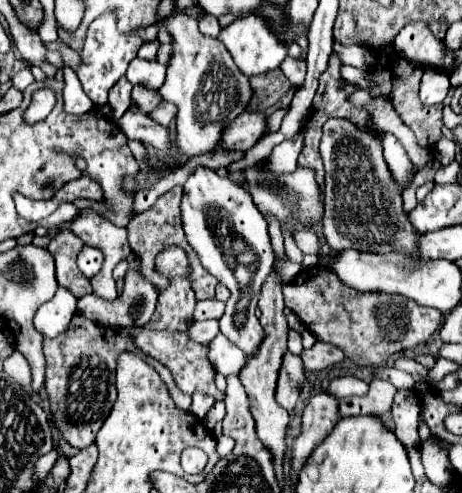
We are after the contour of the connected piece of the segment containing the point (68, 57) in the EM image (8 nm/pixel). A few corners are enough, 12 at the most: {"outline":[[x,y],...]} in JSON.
{"outline":[[62,40],[48,43],[48,50],[60,51],[66,66],[76,70],[77,53]]}

